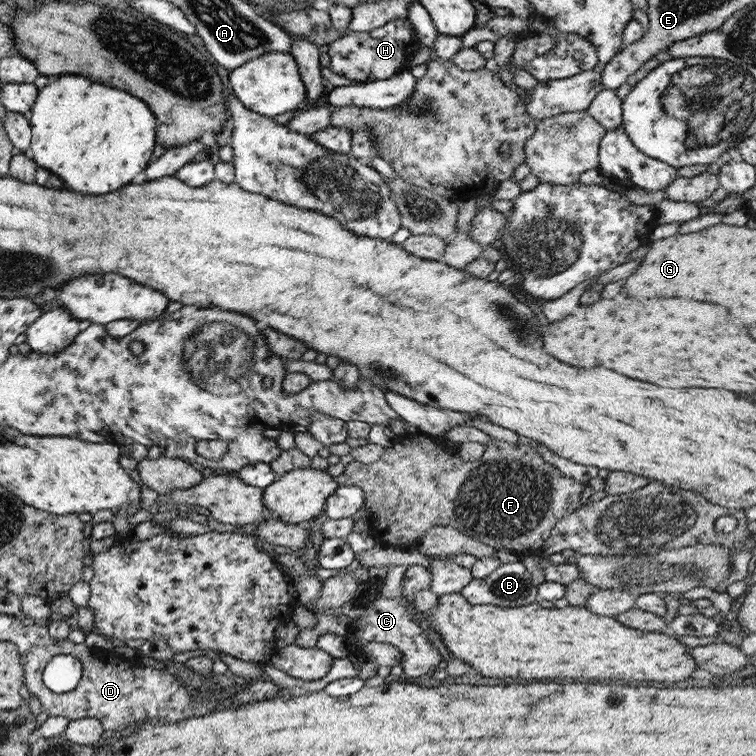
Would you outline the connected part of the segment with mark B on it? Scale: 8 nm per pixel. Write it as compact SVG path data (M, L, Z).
M520 559L511 563L501 563L491 574L485 576L485 578L472 578L459 593L473 606L492 604L511 608L533 603L539 599L536 594L536 586L531 583L529 572L527 572L524 563Z

